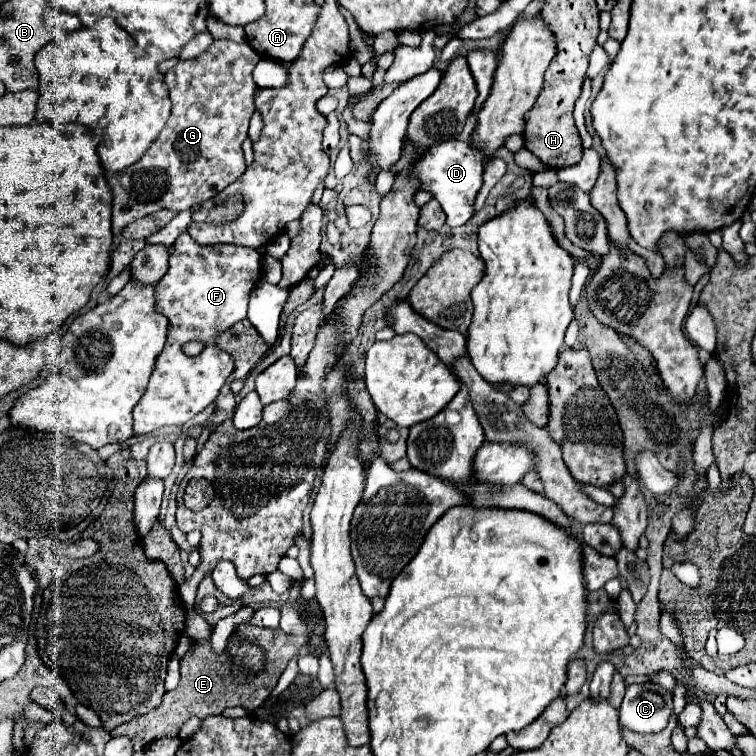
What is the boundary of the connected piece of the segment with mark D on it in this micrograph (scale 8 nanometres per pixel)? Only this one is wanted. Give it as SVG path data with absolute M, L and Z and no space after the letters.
M447 140L441 144L431 146L423 158L415 164L411 180L419 180L421 190L433 194L433 198L441 204L443 212L447 214L447 226L457 228L463 226L473 216L473 200L483 184L483 156L471 150L469 142Z

